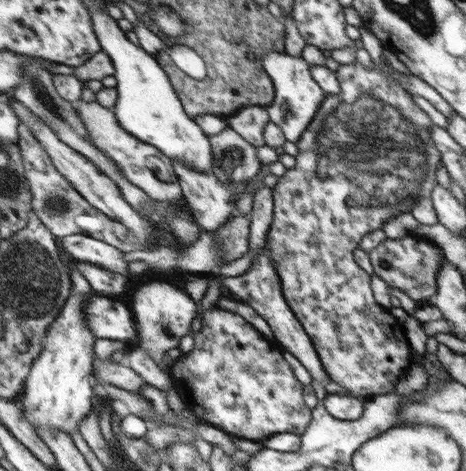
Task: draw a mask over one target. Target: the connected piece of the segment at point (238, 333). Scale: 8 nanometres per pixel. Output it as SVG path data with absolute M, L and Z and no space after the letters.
M212 308L204 310L202 314L202 322L199 324L199 329L193 335L194 348L178 358L171 366L171 378L173 386L176 388L182 402L184 402L186 409L190 410L199 420L223 430L230 436L240 437L251 441L261 442L267 440L274 434L291 432L301 435L306 429L311 420L311 408L304 406L304 398L302 398L302 384L294 378L290 366L286 364L286 360L282 358L282 354L278 350L274 350L270 346L268 340L264 340L264 336L252 328L250 322L246 322L244 318L238 313L227 311L221 308Z

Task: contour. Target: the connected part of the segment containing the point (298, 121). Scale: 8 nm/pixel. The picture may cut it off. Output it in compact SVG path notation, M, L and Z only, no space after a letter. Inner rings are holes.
M272 52L264 54L262 64L275 86L275 102L266 107L266 111L270 112L271 122L284 133L285 140L296 143L316 118L326 94L311 75L311 65L302 57Z

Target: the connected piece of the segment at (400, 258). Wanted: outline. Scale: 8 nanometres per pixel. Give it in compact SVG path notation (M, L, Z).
M414 236L396 240L387 238L369 252L369 257L374 272L386 282L389 288L394 287L402 290L412 300L433 300L438 292L438 272L440 265L443 265L444 258L438 258L438 252L432 246L428 246L426 242L418 242L418 240L414 240Z

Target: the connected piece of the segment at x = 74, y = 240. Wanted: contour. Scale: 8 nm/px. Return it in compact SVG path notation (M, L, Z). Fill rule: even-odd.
M71 234L60 237L60 244L76 261L90 263L115 273L124 274L127 271L128 262L124 260L123 252L104 241L85 234Z

